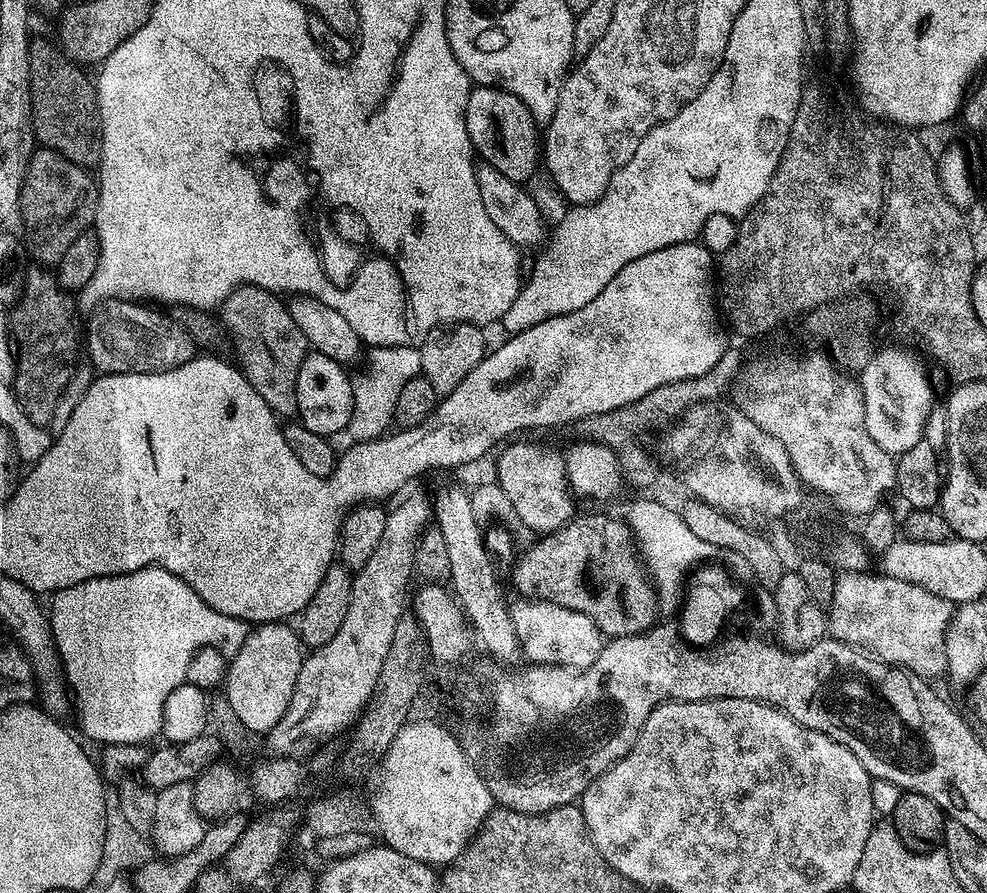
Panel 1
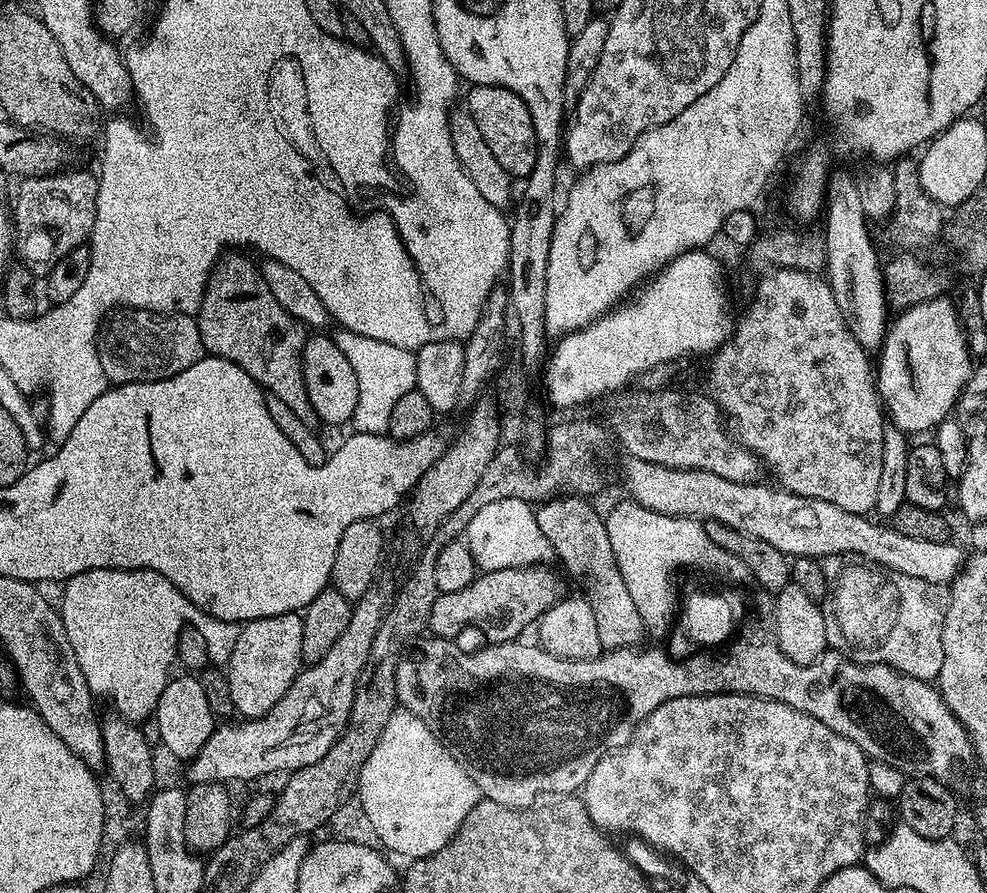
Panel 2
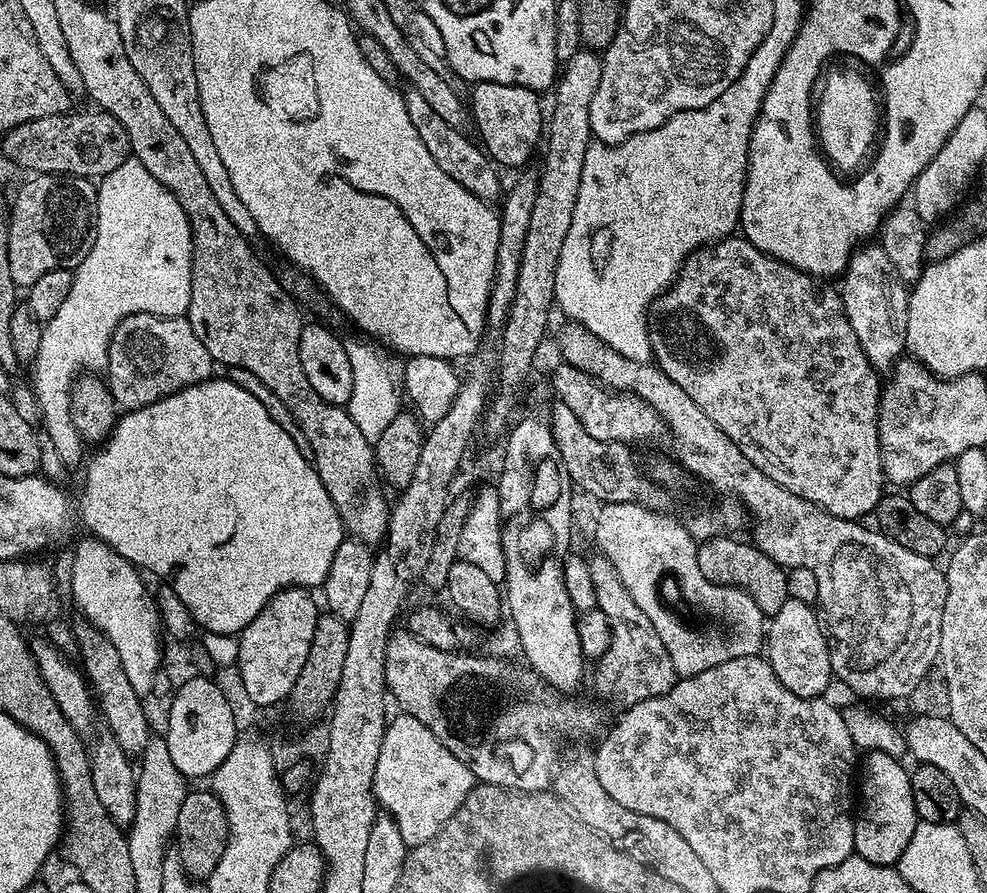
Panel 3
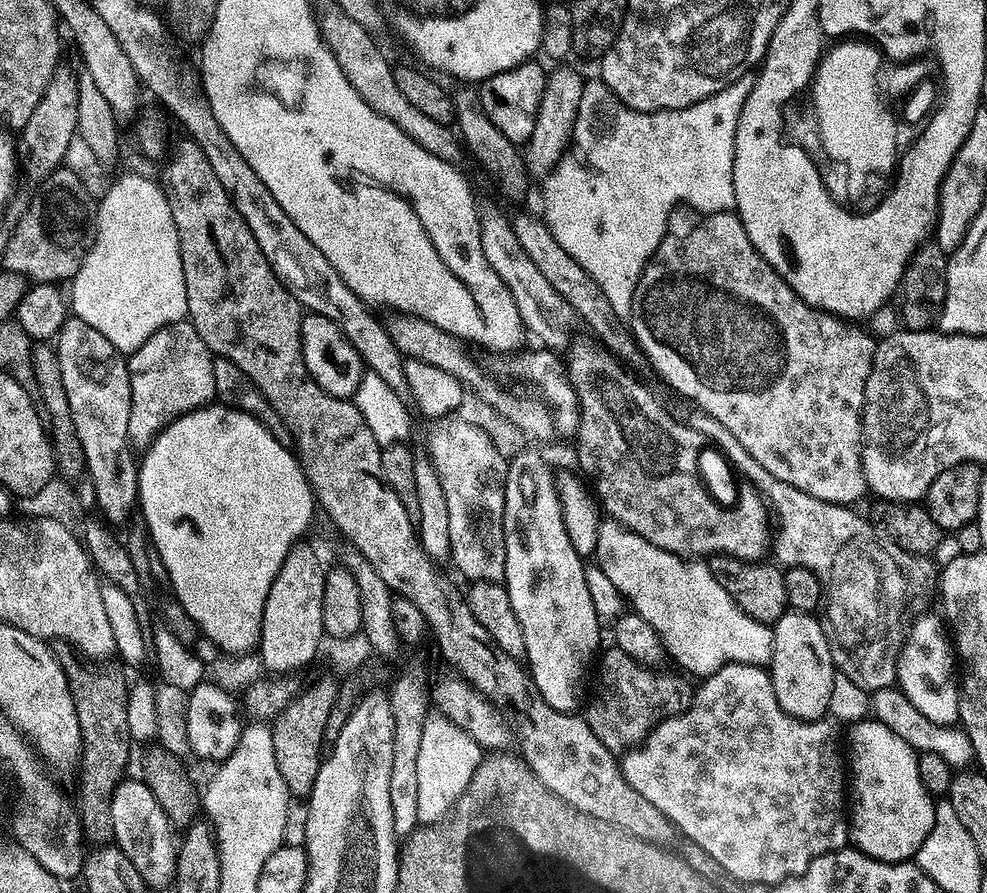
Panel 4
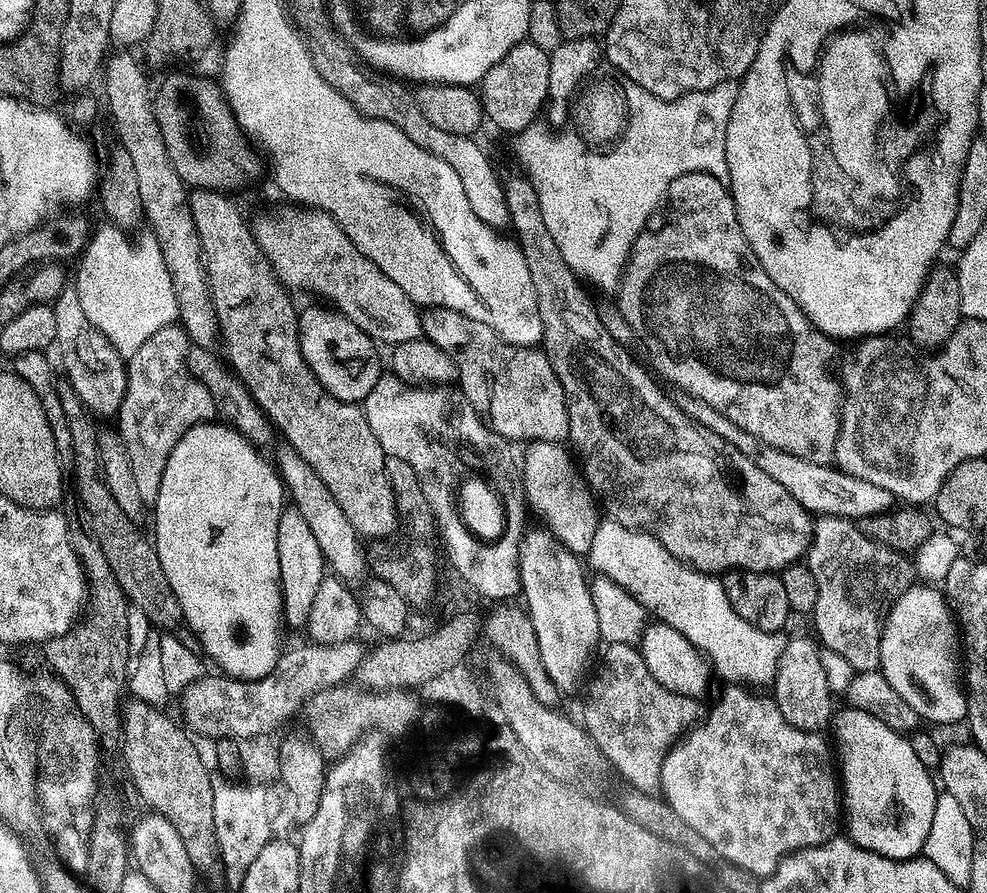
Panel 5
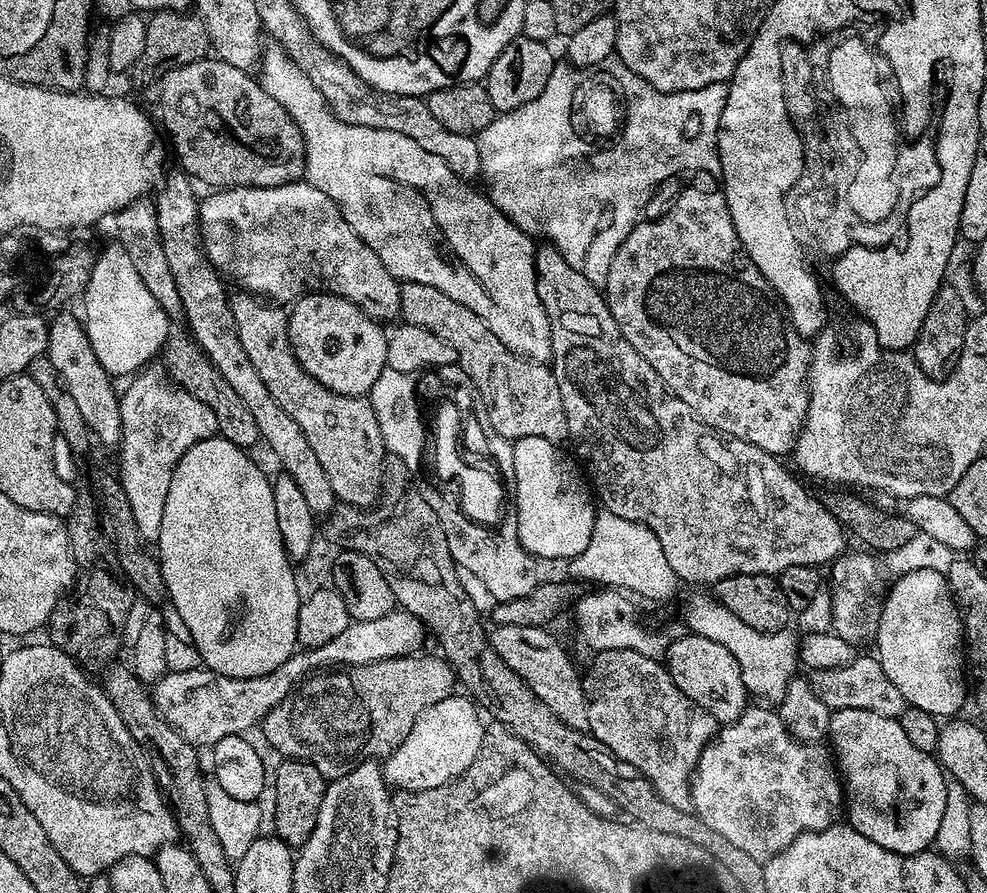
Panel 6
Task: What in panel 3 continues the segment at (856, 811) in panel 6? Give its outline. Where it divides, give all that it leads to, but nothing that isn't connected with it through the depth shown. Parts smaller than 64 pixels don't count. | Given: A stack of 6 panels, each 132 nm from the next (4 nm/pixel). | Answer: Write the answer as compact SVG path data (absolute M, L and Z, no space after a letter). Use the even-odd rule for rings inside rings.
M869 751L863 760L864 769L858 772L859 815L855 817L854 852L866 858L866 862L896 866L902 858L902 850L906 850L910 838L914 838L918 823L914 794L910 790L910 772L899 759L884 752Z

